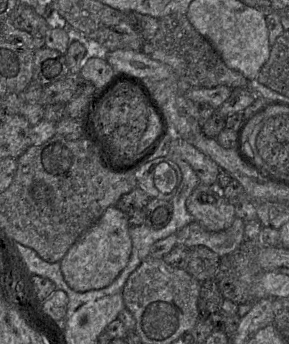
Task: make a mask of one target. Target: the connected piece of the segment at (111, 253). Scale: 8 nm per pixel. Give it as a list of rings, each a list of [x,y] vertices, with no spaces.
[[[115,205],[109,206],[102,216],[85,230],[60,260],[64,280],[77,292],[97,290],[110,285],[127,265],[132,242],[127,214]]]

